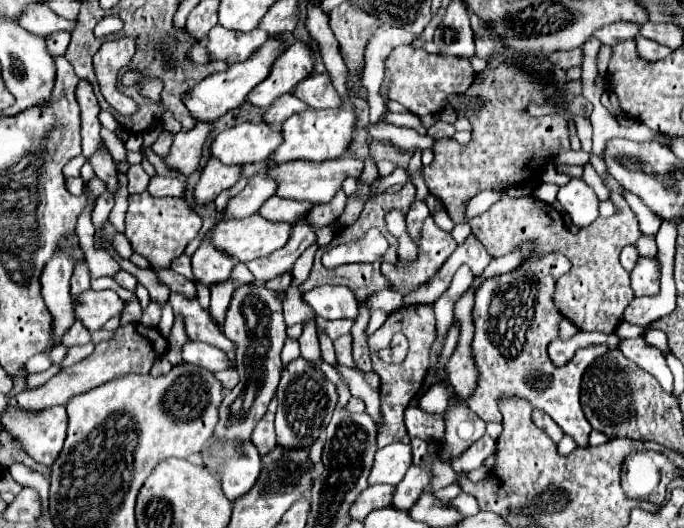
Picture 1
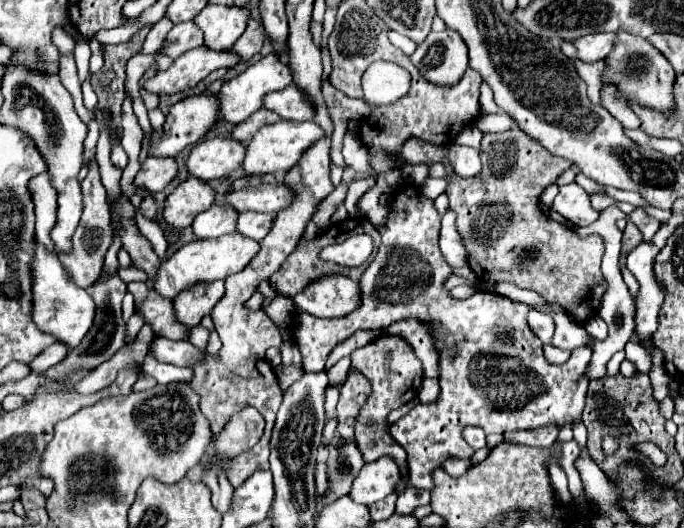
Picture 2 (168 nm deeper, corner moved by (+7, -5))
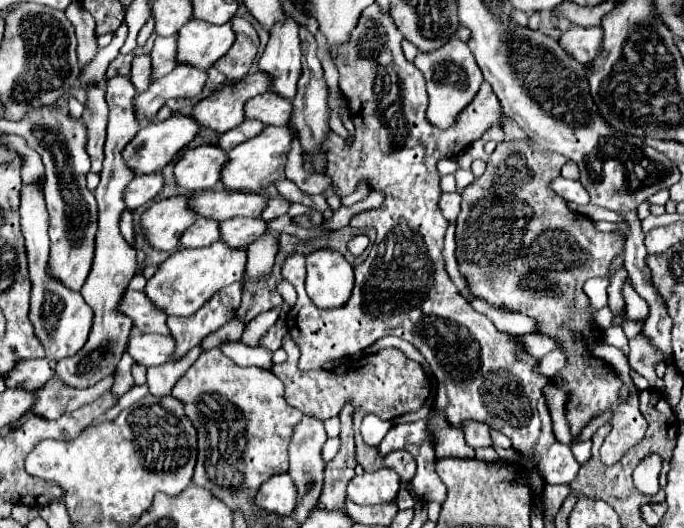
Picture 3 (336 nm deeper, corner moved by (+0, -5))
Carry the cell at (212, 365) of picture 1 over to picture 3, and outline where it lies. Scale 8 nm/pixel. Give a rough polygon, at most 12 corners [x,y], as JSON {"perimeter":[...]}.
{"perimeter":[[134,334],[130,356],[144,366],[172,360],[172,336]]}

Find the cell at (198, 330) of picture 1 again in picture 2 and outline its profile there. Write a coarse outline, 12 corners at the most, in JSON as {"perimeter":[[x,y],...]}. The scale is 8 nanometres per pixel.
{"perimeter":[[147,296],[137,304],[155,336],[185,340],[173,320],[173,304]]}

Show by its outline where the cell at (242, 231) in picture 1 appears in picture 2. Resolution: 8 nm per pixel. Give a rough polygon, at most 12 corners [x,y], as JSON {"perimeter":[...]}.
{"perimeter":[[237,232],[189,242],[161,262],[155,296],[241,272],[259,242]]}

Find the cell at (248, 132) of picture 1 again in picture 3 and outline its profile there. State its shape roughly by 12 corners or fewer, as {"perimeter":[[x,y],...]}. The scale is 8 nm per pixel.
{"perimeter":[[216,144],[188,148],[174,166],[188,192],[210,190],[228,154]]}

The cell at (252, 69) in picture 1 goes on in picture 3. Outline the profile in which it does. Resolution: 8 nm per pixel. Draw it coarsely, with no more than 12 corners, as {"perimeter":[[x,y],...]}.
{"perimeter":[[192,116],[140,128],[124,148],[138,174],[160,172],[198,136]]}

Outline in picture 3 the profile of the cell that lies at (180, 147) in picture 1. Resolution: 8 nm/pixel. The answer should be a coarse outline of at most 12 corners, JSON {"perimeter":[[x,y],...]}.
{"perimeter":[[160,172],[134,176],[124,192],[128,210],[148,204],[164,188]]}

